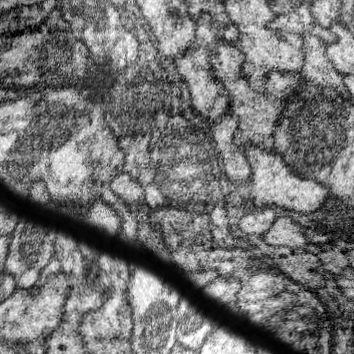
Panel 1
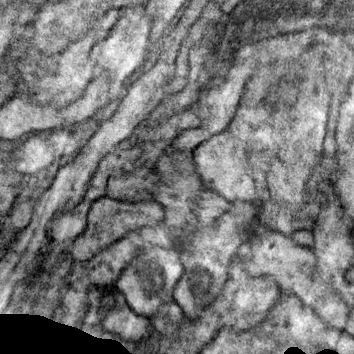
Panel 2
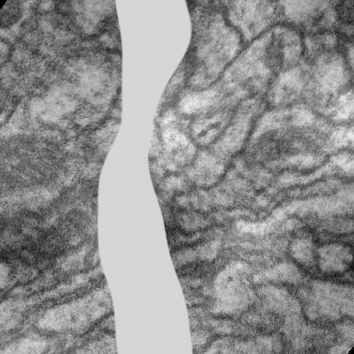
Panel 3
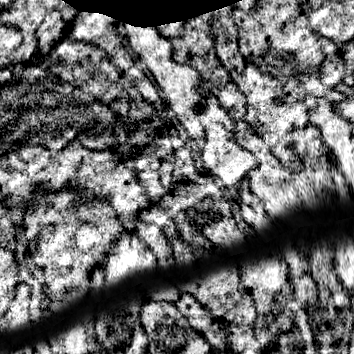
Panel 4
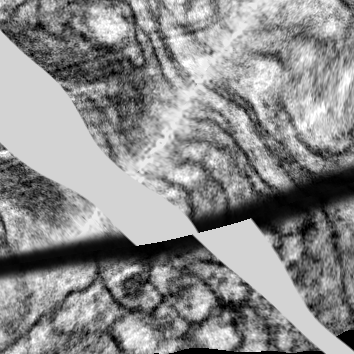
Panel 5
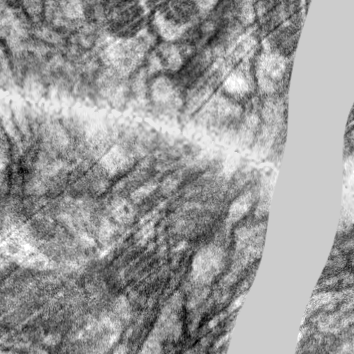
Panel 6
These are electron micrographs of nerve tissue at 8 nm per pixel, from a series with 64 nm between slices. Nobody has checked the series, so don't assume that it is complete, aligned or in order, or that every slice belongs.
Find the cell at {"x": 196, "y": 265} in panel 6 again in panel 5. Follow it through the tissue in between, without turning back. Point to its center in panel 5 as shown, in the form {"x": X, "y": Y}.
{"x": 258, "y": 81}

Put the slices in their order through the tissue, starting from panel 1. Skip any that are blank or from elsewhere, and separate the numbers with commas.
1, 6, 4, 2, 5, 3

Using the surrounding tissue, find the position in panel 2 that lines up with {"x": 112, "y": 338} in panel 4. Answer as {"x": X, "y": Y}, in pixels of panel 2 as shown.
{"x": 207, "y": 296}

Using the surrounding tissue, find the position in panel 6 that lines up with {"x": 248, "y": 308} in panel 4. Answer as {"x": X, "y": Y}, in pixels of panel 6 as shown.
{"x": 255, "y": 34}

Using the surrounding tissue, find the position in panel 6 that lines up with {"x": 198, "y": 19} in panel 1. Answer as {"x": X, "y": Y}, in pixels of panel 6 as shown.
{"x": 186, "y": 339}

